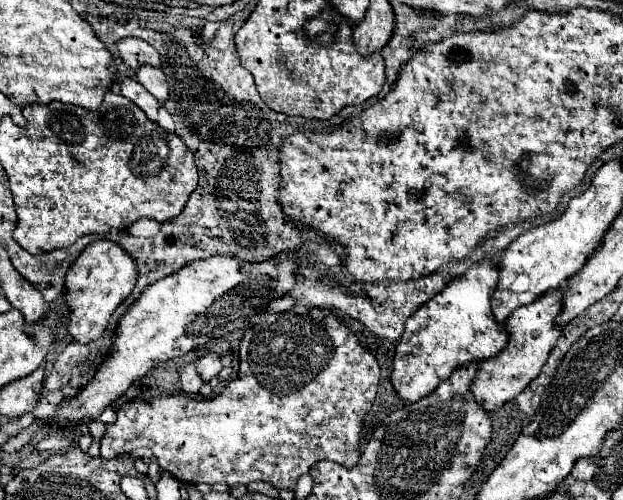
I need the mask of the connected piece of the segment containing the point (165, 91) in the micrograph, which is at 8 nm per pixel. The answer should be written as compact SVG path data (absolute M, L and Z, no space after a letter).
M147 66L139 68L137 82L143 84L159 102L165 102L169 98L169 86L161 68L147 68Z

